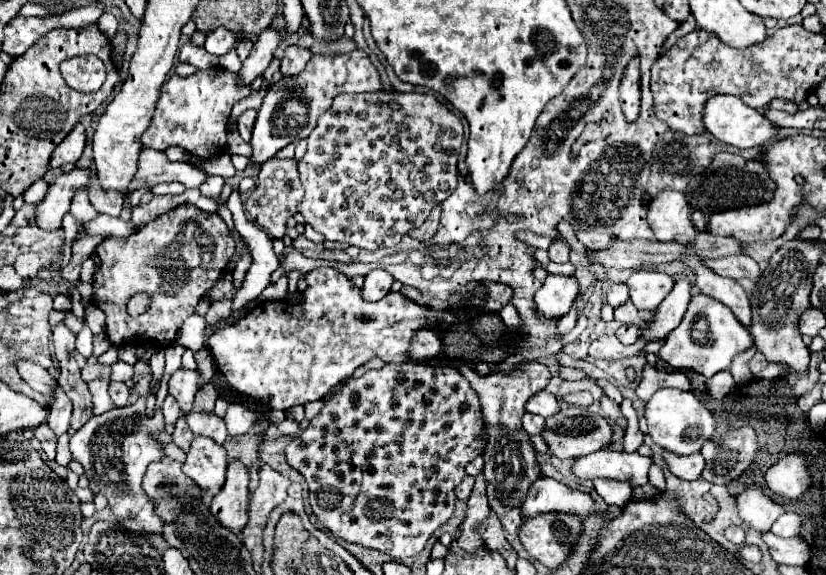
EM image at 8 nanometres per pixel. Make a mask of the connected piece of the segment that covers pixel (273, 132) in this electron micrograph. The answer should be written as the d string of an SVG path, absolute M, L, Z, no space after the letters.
M349 52L341 56L311 56L301 76L295 76L293 80L279 80L275 86L267 90L267 96L255 120L253 138L249 142L253 150L249 160L261 166L287 144L307 138L313 132L317 118L333 104L333 98L337 94L341 92L361 94L379 90L381 90L379 74L365 52Z

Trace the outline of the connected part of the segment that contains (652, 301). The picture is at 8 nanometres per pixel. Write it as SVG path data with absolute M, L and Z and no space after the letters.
M637 270L625 280L625 284L629 288L629 300L639 310L655 310L671 292L673 278L657 270Z

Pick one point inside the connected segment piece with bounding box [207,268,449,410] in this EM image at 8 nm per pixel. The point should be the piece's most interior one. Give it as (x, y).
(284, 357)

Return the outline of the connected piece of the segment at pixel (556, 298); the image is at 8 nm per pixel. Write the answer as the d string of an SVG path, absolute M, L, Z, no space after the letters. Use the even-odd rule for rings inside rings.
M547 276L535 294L535 310L541 322L555 322L565 316L579 294L579 284L571 276Z

